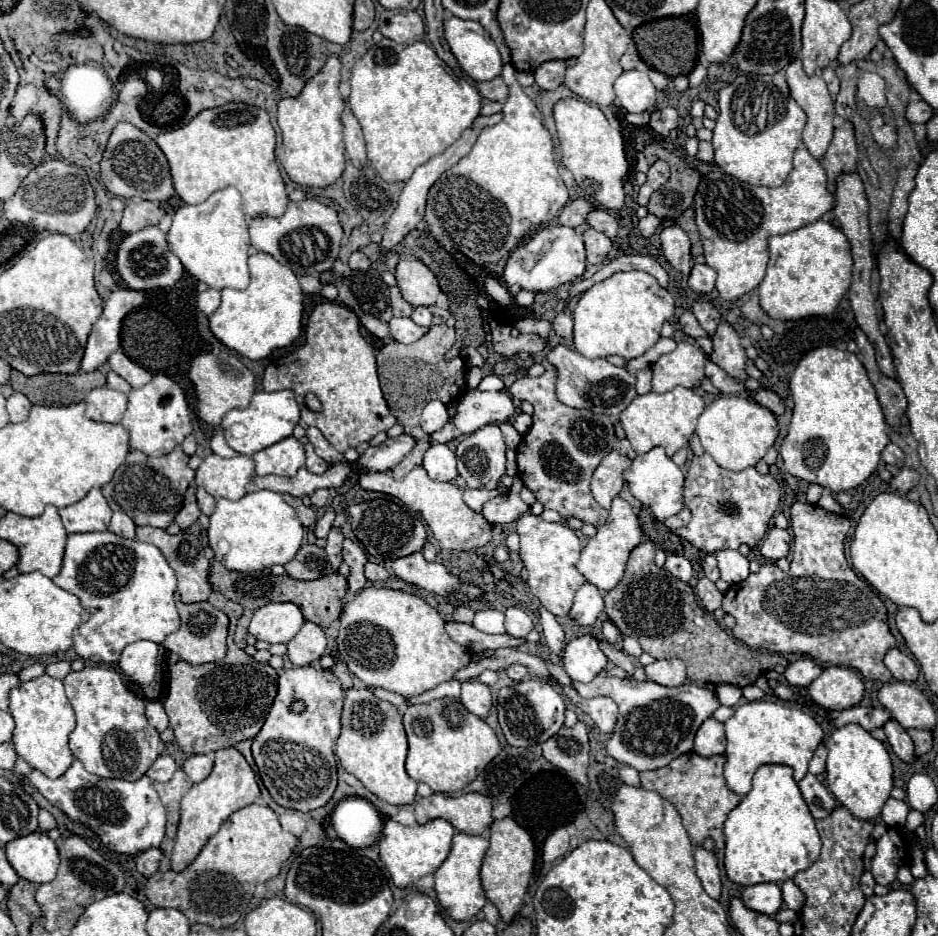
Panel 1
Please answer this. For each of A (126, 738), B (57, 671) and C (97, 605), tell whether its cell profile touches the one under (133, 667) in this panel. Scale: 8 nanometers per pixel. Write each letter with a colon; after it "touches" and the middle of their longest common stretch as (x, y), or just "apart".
A: touches (119, 671)
B: apart
C: touches (134, 642)

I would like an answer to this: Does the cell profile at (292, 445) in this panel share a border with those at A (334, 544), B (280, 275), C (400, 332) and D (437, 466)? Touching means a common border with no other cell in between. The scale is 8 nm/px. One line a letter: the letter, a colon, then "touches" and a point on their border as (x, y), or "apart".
A: apart
B: apart
C: apart
D: apart

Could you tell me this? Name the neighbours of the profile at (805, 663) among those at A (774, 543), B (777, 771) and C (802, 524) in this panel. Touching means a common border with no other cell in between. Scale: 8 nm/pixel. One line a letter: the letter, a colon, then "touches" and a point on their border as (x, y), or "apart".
A: apart
B: apart
C: touches (815, 659)

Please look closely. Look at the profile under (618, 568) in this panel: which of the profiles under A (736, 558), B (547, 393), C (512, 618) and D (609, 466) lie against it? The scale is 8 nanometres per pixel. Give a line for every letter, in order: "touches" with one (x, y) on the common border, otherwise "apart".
A: apart
B: touches (605, 520)
C: apart
D: touches (611, 501)

